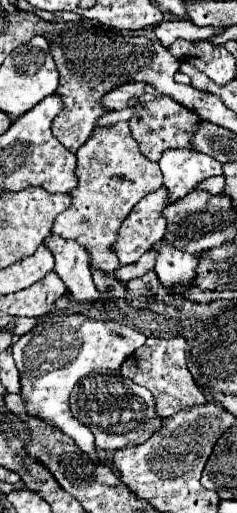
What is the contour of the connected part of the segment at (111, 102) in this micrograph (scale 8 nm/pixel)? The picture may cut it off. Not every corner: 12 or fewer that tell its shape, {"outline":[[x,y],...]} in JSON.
{"outline":[[125,83],[101,97],[109,111],[127,109],[133,95],[143,95],[143,83]]}

